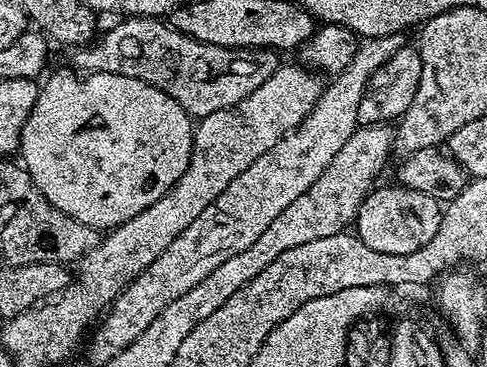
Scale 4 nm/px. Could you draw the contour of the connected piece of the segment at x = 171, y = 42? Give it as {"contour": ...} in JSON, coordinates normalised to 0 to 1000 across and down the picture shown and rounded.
{"contour":[[[269,44],[244,54],[236,76],[150,144],[150,183],[168,202],[255,202],[304,223],[304,234],[320,234],[320,245],[353,264],[392,322],[444,311],[444,300],[493,281],[517,245],[542,234],[575,172],[573,144],[552,131],[499,139],[491,163],[454,163],[444,125],[376,98],[333,49]]]}

